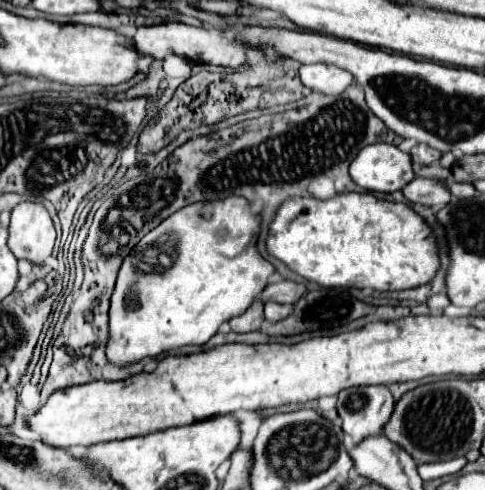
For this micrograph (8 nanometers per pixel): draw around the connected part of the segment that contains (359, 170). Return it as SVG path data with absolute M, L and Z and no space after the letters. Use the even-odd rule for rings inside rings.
M371 144L351 162L349 174L369 192L395 192L413 180L411 156L393 144Z

